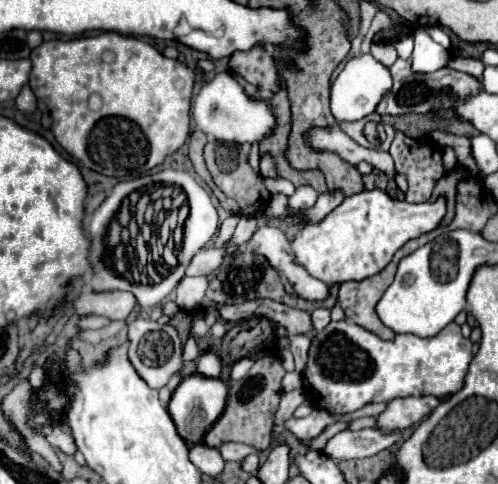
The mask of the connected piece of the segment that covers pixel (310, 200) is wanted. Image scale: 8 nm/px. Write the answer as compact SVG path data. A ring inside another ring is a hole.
M301 186L297 188L297 192L289 198L289 206L295 208L295 210L305 210L305 208L311 208L317 200L317 192L311 188L311 186Z

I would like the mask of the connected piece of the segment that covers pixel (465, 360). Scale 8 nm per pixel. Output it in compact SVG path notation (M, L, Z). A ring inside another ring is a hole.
M339 320L339 322L329 322L321 332L315 332L311 336L309 358L303 370L303 390L307 394L307 400L311 400L313 406L323 408L329 414L355 412L357 408L363 408L365 404L371 404L371 402L389 402L389 400L405 398L405 396L433 394L437 398L447 398L463 388L463 378L467 374L471 358L473 358L471 340L461 336L459 324L455 322L445 326L433 338L397 334L395 340L387 342L353 322Z

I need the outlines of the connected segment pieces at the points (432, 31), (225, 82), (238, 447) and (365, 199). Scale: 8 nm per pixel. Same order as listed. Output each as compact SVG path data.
M421 26L421 30L429 32L429 36L431 36L435 42L439 42L443 48L449 48L449 36L447 36L439 26Z
M219 72L213 76L211 82L203 84L195 102L193 102L193 118L199 130L207 136L213 136L219 142L261 142L267 138L275 126L275 116L265 100L249 100L243 88L237 84L235 78L227 72Z
M227 442L227 444L223 444L221 448L219 448L219 452L221 452L221 456L223 456L223 460L243 460L245 456L249 456L249 454L253 454L255 452L255 448L253 446L249 446L249 444L239 444L239 442Z
M363 190L347 196L323 222L303 226L291 242L291 248L295 260L327 286L347 280L365 280L381 272L405 242L431 232L443 216L443 196L437 202L409 204L405 200L393 200L381 190Z

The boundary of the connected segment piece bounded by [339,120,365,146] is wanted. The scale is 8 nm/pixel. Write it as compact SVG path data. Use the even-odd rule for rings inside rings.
M355 120L355 122L339 122L341 130L351 136L357 144L363 146L363 126L365 126L365 120Z

